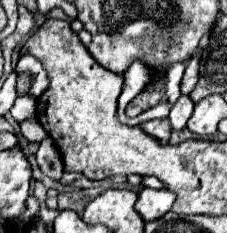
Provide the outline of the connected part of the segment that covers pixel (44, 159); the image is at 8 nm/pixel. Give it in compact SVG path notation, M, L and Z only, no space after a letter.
M46 138L38 152L36 152L36 162L38 162L38 168L42 170L42 174L50 176L52 180L60 180L62 176L62 160L60 160L60 154L56 152L54 144L52 144L52 138Z

